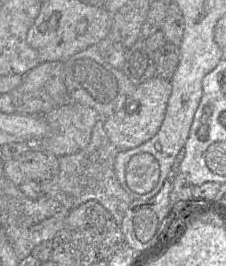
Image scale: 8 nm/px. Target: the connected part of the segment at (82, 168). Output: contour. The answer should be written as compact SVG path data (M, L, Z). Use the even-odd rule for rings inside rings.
M99 119L92 130L88 145L76 154L58 157L57 175L39 182L43 194L56 199L68 210L73 210L88 201L97 201L110 212L120 226L133 200L117 179L114 169L117 154L117 148L109 140L104 129L103 120Z

